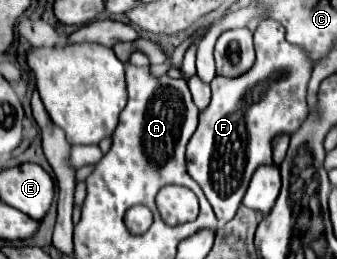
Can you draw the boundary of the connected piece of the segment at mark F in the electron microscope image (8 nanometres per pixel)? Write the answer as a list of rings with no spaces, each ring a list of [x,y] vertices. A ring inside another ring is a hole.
[[[264,20],[254,32],[256,46],[256,64],[238,78],[222,78],[216,76],[212,80],[212,102],[206,110],[200,112],[200,124],[186,146],[186,170],[200,184],[208,202],[214,208],[216,218],[224,224],[234,218],[242,196],[248,188],[248,182],[258,166],[272,164],[272,140],[278,134],[294,134],[308,116],[306,106],[306,86],[312,74],[310,58],[298,50],[298,46],[290,46],[284,38],[282,26],[278,22]]]

